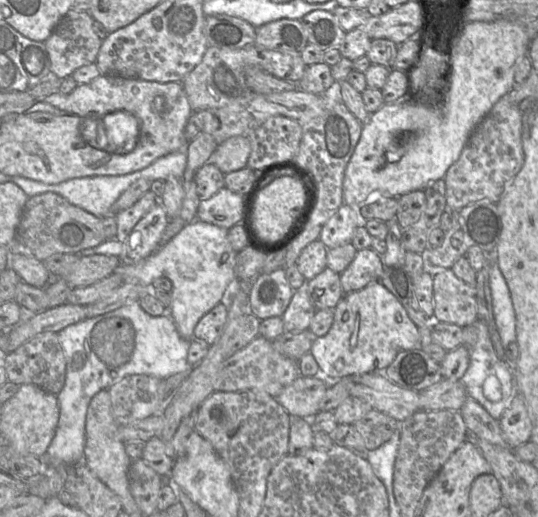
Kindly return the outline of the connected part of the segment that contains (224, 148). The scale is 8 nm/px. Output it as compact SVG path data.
M244 135L230 137L219 144L209 162L217 166L225 175L247 167L251 144Z

